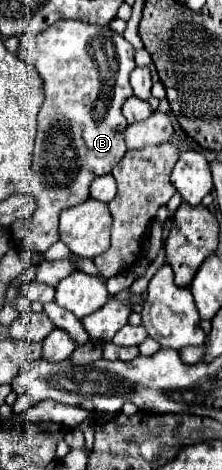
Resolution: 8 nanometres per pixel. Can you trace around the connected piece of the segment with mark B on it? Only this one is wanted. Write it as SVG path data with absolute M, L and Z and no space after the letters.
M63 21L55 23L55 27L49 27L39 35L21 35L19 57L37 67L45 85L45 103L39 111L39 133L33 151L33 169L29 175L29 191L37 199L37 211L31 219L23 221L23 235L19 235L29 251L45 253L53 243L57 243L59 213L67 207L87 201L91 181L99 175L107 175L125 155L127 145L123 141L123 133L129 123L125 121L121 107L133 95L129 85L129 73L135 69L133 53L135 49L131 43L127 43L123 35L111 31L107 25L99 27L79 21Z

